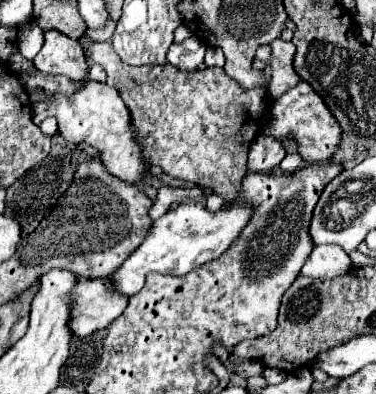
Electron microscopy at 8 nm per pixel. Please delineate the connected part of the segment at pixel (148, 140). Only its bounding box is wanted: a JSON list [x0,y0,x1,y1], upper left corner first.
[78,33,272,203]

